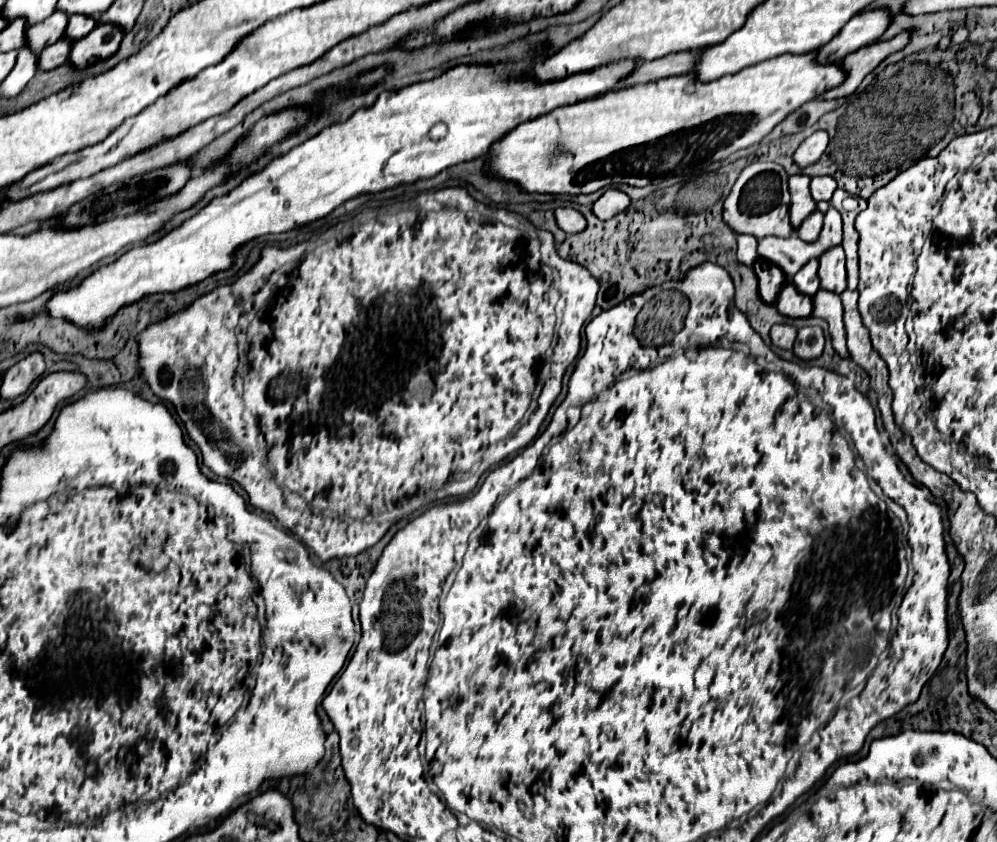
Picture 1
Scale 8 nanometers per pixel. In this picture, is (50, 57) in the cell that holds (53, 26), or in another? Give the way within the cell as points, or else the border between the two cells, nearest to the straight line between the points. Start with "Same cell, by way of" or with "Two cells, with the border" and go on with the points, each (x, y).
Two cells, with the border (38, 56), (46, 47), (53, 45), (54, 43), (56, 43), (56, 41), (58, 41), (58, 39), (61, 39), (64, 36)

